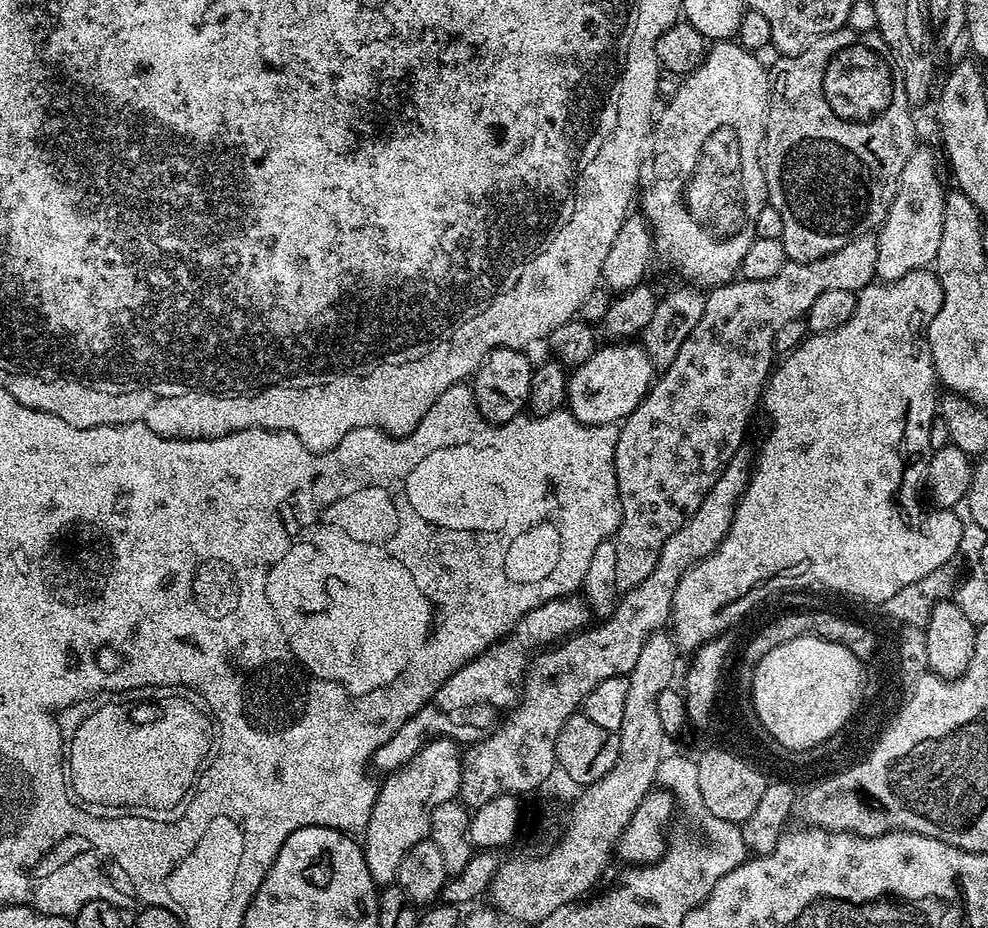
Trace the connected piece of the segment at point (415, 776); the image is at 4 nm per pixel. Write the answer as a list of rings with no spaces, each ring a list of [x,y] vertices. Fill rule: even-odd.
[[[441,738],[431,740],[410,762],[406,762],[397,772],[387,773],[379,785],[374,810],[370,822],[362,830],[362,847],[370,878],[378,886],[396,884],[398,866],[402,858],[418,842],[429,839],[432,831],[432,815],[442,802],[450,802],[460,795],[462,766],[461,745],[455,740]]]

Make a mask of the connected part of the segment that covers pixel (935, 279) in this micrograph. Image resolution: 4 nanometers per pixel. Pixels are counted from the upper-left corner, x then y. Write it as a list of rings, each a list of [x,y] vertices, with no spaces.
[[[919,268],[917,272],[911,272],[897,280],[867,284],[856,293],[854,314],[850,314],[850,322],[846,322],[846,326],[838,326],[838,330],[809,335],[781,359],[784,360],[781,364],[779,361],[775,365],[762,393],[762,408],[768,411],[772,425],[769,426],[768,437],[760,448],[760,456],[758,452],[755,457],[752,476],[736,507],[734,522],[726,538],[718,546],[718,550],[714,550],[714,554],[702,558],[695,564],[682,578],[682,582],[678,582],[678,590],[674,590],[670,632],[681,649],[701,648],[721,632],[729,631],[736,626],[732,624],[738,623],[759,600],[777,594],[783,585],[827,585],[872,597],[873,605],[880,606],[904,586],[918,582],[927,575],[939,573],[940,567],[950,563],[955,558],[956,552],[958,556],[962,548],[965,521],[956,517],[957,513],[952,510],[924,512],[919,498],[916,497],[919,492],[922,492],[922,485],[925,483],[928,471],[928,459],[934,451],[930,446],[930,426],[938,416],[938,391],[936,392],[938,381],[936,367],[932,365],[928,331],[930,322],[934,322],[943,301],[940,277],[928,268]]]

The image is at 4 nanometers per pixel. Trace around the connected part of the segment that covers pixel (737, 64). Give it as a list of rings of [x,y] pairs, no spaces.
[[[716,42],[708,49],[708,56],[693,72],[683,77],[678,86],[678,94],[663,105],[662,111],[655,117],[646,151],[640,157],[640,183],[638,185],[638,208],[648,226],[652,230],[654,252],[672,268],[677,268],[684,275],[683,279],[693,286],[715,286],[726,284],[737,279],[742,258],[746,258],[746,250],[750,250],[750,242],[756,240],[756,223],[758,213],[764,208],[768,198],[766,182],[764,181],[764,166],[762,149],[764,147],[764,131],[768,125],[768,82],[769,69],[761,64],[755,52],[747,52],[738,42]]]

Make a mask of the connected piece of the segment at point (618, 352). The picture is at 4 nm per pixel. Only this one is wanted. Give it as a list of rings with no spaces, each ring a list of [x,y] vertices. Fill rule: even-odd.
[[[608,342],[597,347],[595,354],[586,358],[582,366],[571,369],[568,378],[567,411],[571,412],[578,422],[590,426],[602,426],[603,424],[619,425],[634,409],[644,401],[649,388],[654,383],[654,361],[646,354],[643,343],[640,342]]]

